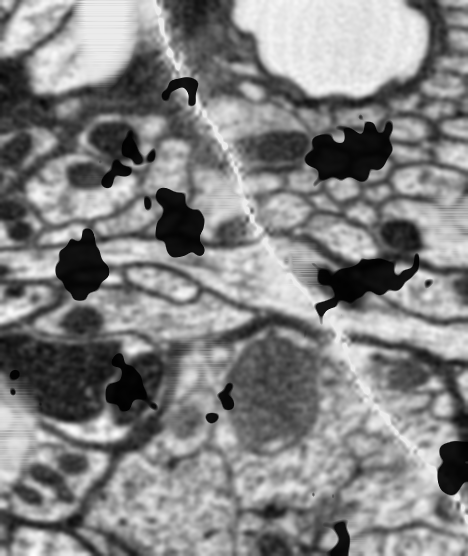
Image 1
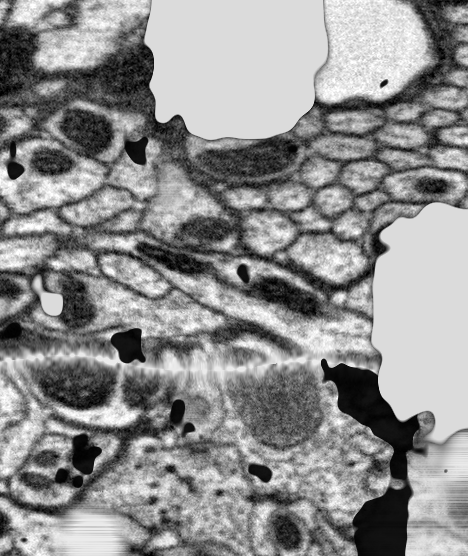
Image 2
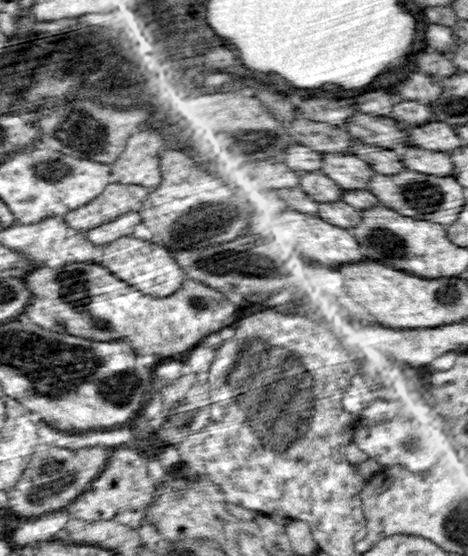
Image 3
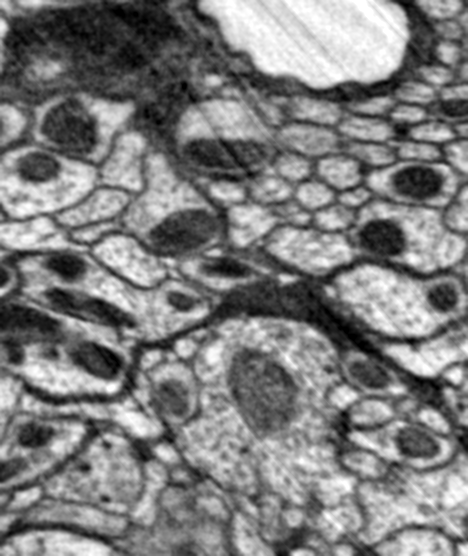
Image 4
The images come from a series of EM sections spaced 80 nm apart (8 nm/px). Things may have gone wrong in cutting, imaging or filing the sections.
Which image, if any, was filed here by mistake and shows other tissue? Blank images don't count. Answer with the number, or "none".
none

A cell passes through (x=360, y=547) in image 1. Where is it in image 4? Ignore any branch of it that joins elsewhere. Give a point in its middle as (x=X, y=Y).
(x=425, y=550)

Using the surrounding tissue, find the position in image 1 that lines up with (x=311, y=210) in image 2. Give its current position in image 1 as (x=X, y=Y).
(x=316, y=193)

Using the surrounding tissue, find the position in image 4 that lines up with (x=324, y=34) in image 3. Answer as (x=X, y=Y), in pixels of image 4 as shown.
(x=328, y=36)

